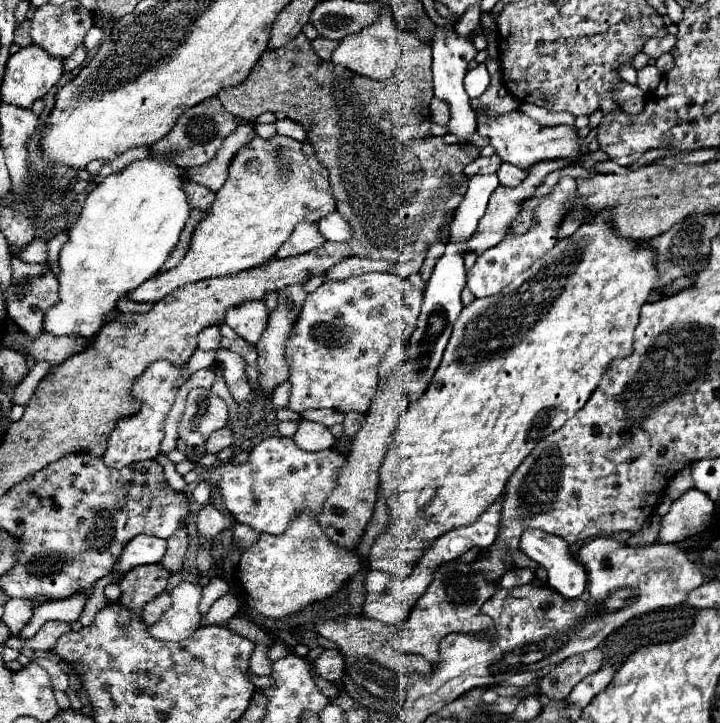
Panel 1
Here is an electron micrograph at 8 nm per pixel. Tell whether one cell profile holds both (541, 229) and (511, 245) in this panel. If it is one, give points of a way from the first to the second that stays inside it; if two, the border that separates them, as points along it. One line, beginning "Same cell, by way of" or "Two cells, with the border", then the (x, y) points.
Same cell, by way of (521, 239)

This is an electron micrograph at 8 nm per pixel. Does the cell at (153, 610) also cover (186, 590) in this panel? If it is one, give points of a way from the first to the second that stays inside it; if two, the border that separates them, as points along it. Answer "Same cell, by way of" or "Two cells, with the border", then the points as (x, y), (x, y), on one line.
Two cells, with the border (148, 626), (154, 625), (171, 608), (172, 599), (170, 592)

